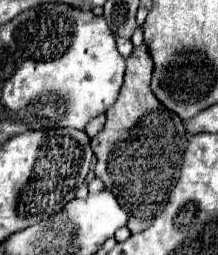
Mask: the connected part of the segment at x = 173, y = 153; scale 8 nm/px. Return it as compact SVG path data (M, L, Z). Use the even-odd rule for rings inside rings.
M140 45L126 59L124 85L120 89L118 101L106 111L108 121L104 129L92 139L92 151L98 159L94 173L128 211L130 217L126 225L132 233L144 231L154 221L154 217L162 213L168 195L180 177L180 167L188 145L182 119L168 111L154 97L150 89L150 77L150 53L146 45Z

